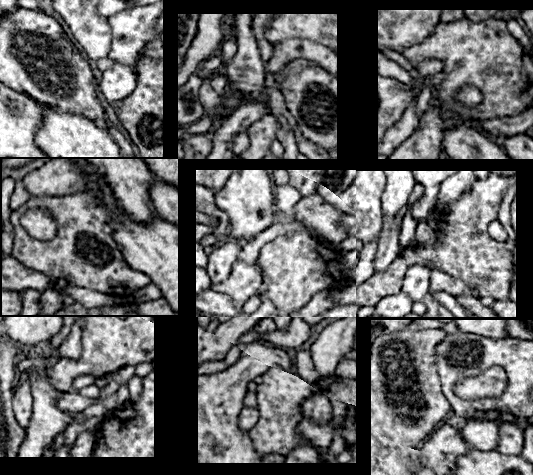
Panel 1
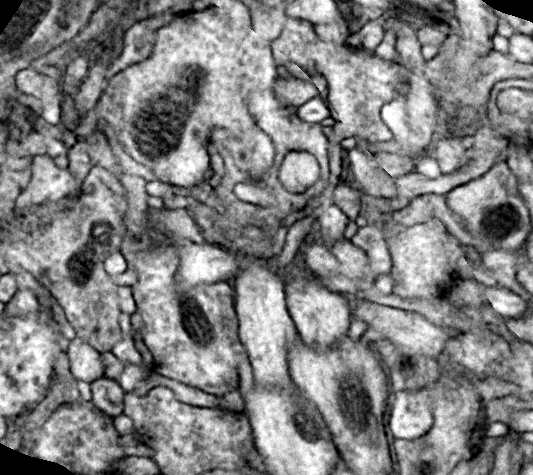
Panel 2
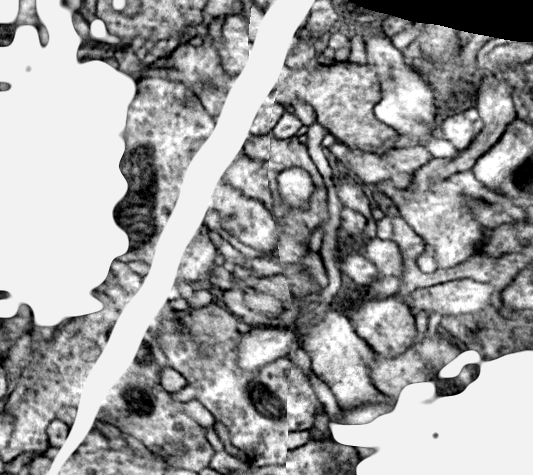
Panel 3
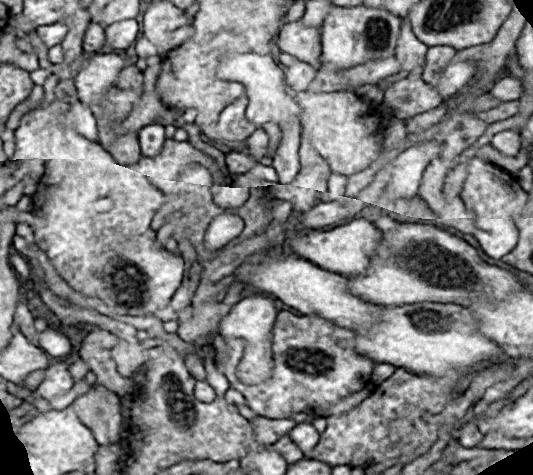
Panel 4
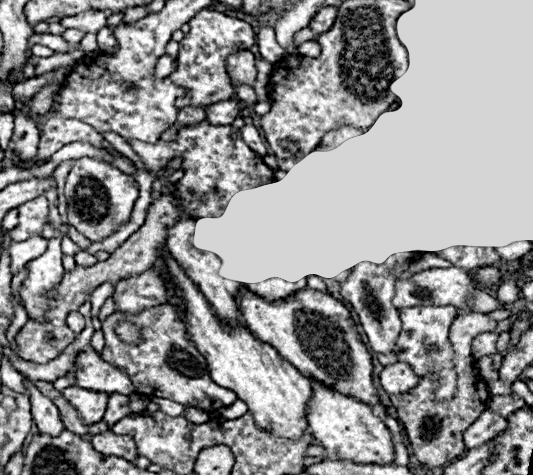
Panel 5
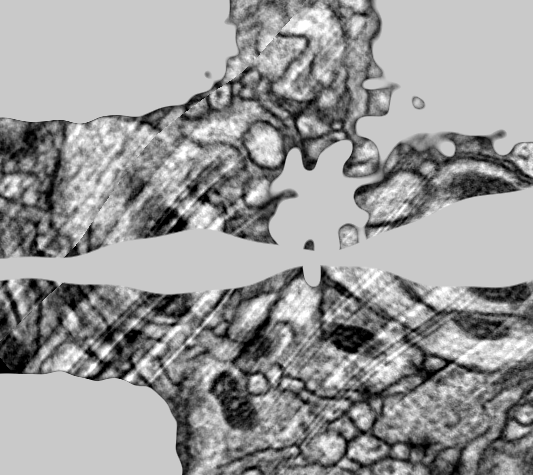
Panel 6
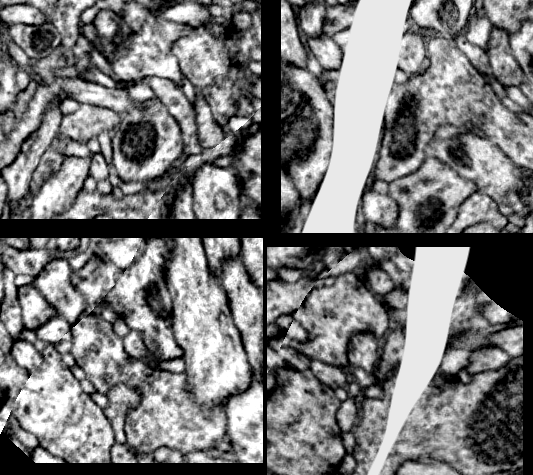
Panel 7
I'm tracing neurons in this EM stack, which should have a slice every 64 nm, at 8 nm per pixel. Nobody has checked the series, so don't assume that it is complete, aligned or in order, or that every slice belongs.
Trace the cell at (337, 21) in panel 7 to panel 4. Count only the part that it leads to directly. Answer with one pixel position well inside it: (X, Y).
(286, 160)

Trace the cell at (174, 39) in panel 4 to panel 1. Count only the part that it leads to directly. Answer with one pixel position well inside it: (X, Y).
(349, 370)

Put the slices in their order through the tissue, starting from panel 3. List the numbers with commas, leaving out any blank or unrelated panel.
3, 2, 6, 4, 1, 5, 7

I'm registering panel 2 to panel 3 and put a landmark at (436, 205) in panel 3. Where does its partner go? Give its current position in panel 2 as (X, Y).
(419, 235)

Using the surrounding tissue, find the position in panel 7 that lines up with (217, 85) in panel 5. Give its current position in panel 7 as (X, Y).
(331, 345)

